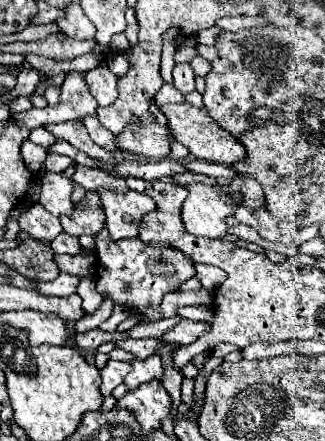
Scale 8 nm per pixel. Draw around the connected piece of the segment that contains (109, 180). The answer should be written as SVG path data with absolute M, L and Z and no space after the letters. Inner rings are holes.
M76 166L76 172L74 172L72 178L74 178L80 186L84 186L86 190L94 190L94 192L100 190L100 188L106 188L106 190L124 194L124 192L128 190L124 178L118 178L118 176L108 174L108 172L104 172L104 170L86 168L86 166Z

